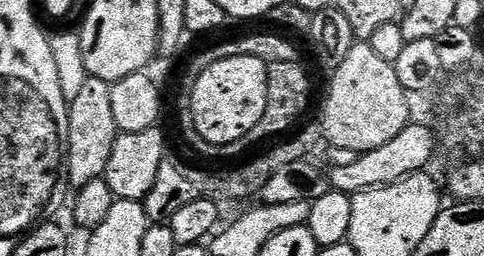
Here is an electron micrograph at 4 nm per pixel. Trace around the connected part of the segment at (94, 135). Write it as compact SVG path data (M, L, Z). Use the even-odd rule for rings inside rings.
M87 77L84 88L70 104L70 144L66 148L65 173L70 173L70 182L74 188L92 184L92 180L103 177L108 168L108 158L119 136L116 115L112 112L111 83L99 78Z

